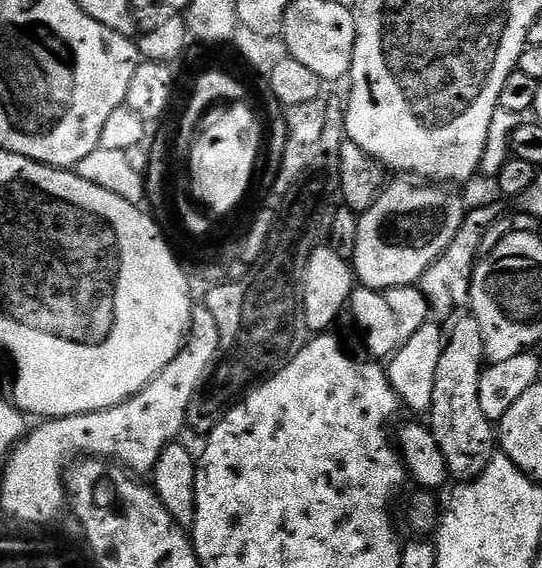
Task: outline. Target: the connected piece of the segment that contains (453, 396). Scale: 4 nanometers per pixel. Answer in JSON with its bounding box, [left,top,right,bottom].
[430,318,498,484]

